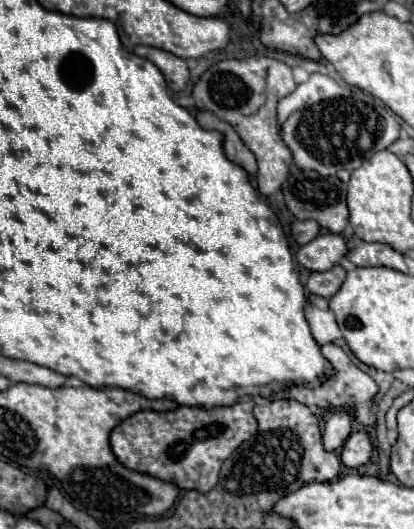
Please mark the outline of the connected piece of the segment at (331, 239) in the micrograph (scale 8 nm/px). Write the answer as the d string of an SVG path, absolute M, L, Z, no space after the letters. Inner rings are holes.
M321 233L307 245L299 247L295 259L309 271L327 271L345 257L347 249L347 241L341 235Z

